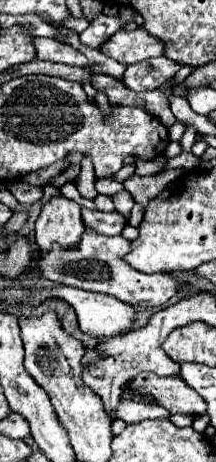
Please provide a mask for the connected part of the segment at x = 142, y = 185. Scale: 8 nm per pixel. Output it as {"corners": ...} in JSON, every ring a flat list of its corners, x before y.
{"corners":[[167,169,167,171,151,175,151,177,139,177,133,173,129,179,123,181,123,187,133,195,135,203,147,205,153,197,157,197,179,175,183,175,183,169]]}

